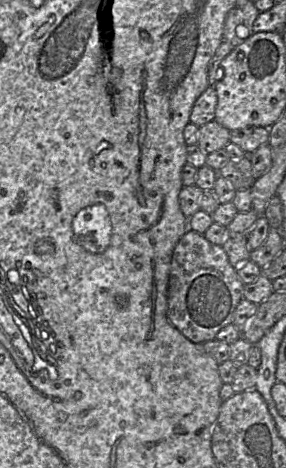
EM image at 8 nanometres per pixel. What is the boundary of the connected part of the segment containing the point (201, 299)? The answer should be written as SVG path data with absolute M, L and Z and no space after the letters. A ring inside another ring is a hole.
M190 229L180 238L172 255L168 284L168 320L191 342L203 344L214 340L223 327L233 323L234 312L243 298L244 286L223 247L208 241L204 234Z

